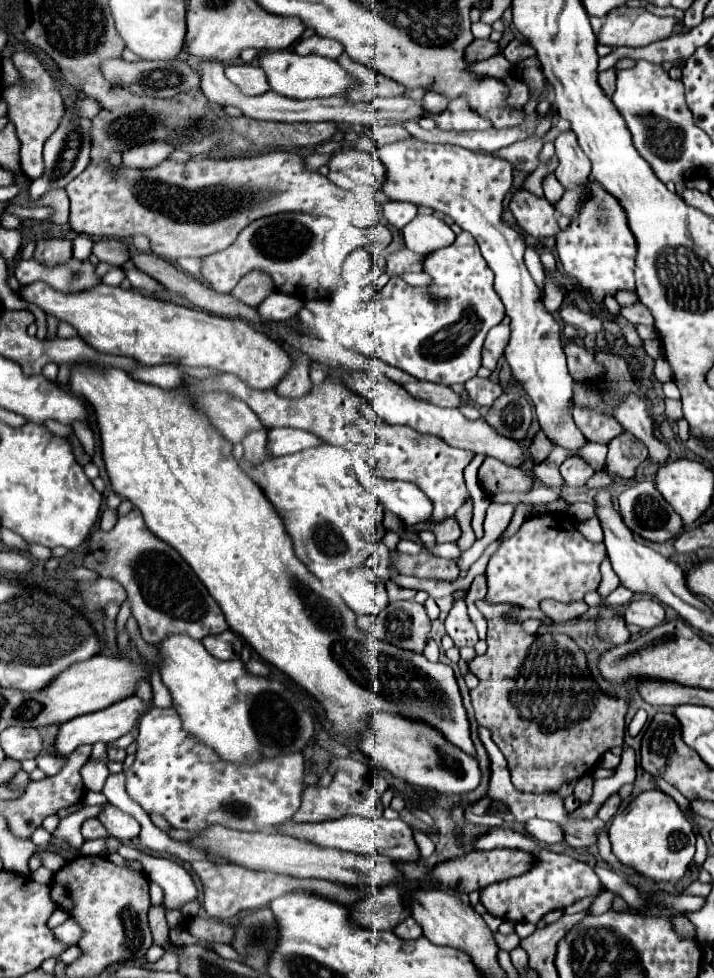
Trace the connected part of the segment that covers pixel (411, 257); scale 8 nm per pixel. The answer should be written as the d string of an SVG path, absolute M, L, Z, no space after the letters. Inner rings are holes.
M402 248L386 258L386 274L388 276L402 276L406 272L422 272L424 270L424 256Z

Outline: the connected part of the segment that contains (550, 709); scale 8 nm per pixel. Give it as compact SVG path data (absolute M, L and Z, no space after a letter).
M503 615L501 618L496 617L490 621L487 621L487 634L486 634L487 650L486 654L474 658L468 662L468 668L470 672L474 672L478 676L478 686L476 690L470 692L472 696L472 706L476 710L476 720L480 726L488 728L492 732L492 740L496 742L496 746L502 750L504 758L508 760L508 768L510 768L510 774L512 774L512 784L516 790L520 792L534 792L534 794L542 794L546 790L558 790L562 786L562 782L574 778L574 776L580 776L588 770L592 770L600 756L610 750L612 746L622 746L622 738L624 738L624 716L626 716L626 702L624 700L616 700L616 698L610 698L606 694L602 694L594 682L594 678L590 676L588 672L588 666L586 666L586 656L584 652L576 646L576 642L566 636L566 634L548 634L548 636L536 636L536 634L526 634L520 624L506 624L503 622Z

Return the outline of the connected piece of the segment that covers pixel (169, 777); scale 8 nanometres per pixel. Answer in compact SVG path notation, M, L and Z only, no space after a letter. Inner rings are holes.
M152 708L144 718L142 718L142 722L140 722L140 732L138 732L138 738L136 738L136 742L138 742L138 748L136 748L136 760L134 760L134 764L130 766L130 770L126 772L126 790L128 790L128 794L150 814L150 812L158 812L158 814L162 814L168 822L170 822L170 826L172 828L184 828L184 830L192 830L192 832L196 832L196 830L202 830L202 828L206 828L208 824L220 824L220 826L226 826L226 828L232 828L232 830L242 830L242 828L238 828L238 826L254 826L252 830L256 832L256 830L264 830L264 828L272 828L272 826L280 826L280 824L284 824L284 822L288 822L288 820L292 820L292 816L294 816L294 812L300 808L300 794L302 794L302 790L304 790L304 784L302 784L302 776L304 776L304 756L300 754L300 752L294 752L294 754L281 754L279 756L274 756L274 758L260 758L256 764L228 764L228 762L224 762L224 760L220 760L220 756L210 748L210 746L206 746L206 744L202 744L200 740L196 740L196 736L192 736L190 732L186 732L184 728L182 728L182 720L180 720L180 716L176 714L176 710L174 708ZM186 762L194 762L194 768L196 768L196 762L200 762L200 772L192 778L192 782L186 782L184 780L184 766L186 766Z

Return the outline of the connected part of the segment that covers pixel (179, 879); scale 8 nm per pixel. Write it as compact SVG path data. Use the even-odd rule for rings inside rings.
M121 845L118 853L127 860L138 860L144 866L144 872L150 880L154 880L164 892L164 908L180 910L184 904L198 898L196 884L192 876L170 858L156 858L142 854L128 845Z

